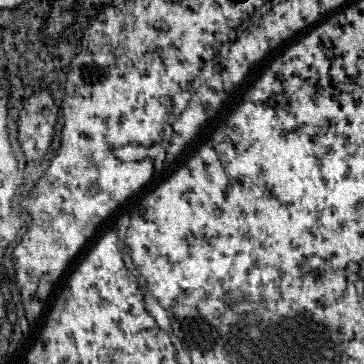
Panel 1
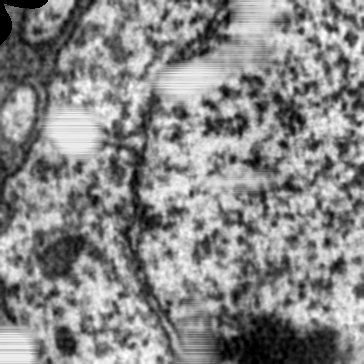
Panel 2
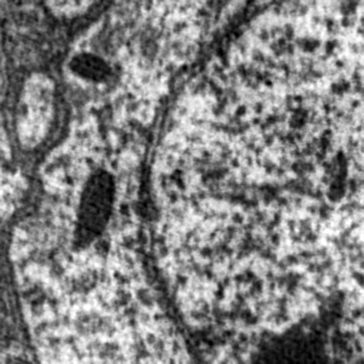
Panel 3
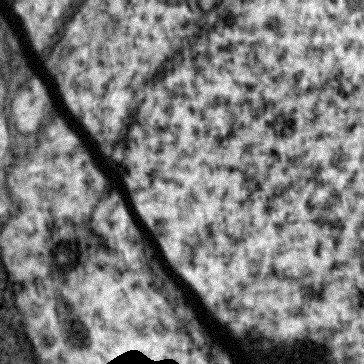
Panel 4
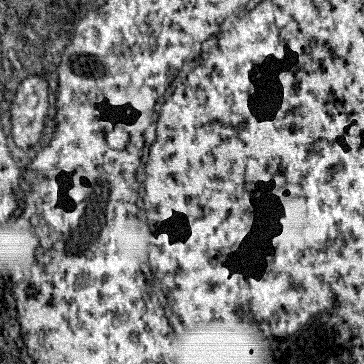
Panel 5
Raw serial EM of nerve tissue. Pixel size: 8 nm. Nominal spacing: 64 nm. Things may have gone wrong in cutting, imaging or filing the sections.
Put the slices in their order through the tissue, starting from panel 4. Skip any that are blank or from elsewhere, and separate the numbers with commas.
4, 2, 1, 5, 3

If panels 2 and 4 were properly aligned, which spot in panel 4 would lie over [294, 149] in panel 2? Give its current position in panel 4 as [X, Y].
[285, 156]

